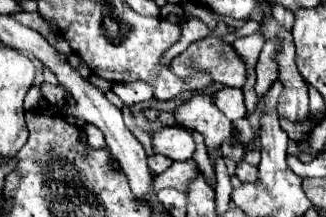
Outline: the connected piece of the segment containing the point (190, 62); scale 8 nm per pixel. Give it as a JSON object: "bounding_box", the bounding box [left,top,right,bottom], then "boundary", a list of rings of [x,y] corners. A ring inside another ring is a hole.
{"bounding_box":[171,35,245,87],"boundary":[[[215,35],[191,43],[181,55],[171,61],[171,71],[177,77],[191,77],[193,71],[211,73],[213,83],[229,87],[243,87],[245,83],[243,61],[231,45],[223,43]]]}

